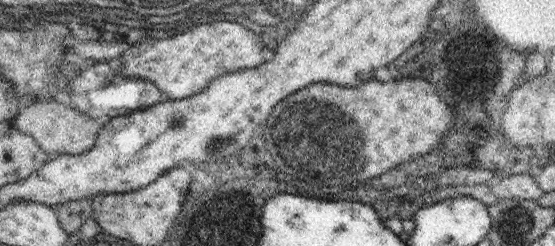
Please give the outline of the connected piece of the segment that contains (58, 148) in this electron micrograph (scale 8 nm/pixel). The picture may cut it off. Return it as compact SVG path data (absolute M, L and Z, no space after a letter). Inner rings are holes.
M52 98L30 102L28 108L20 110L20 114L16 116L16 128L36 140L36 144L48 156L78 156L82 152L88 152L96 144L98 132L102 130L102 126L92 118L80 114L76 108L66 108Z

